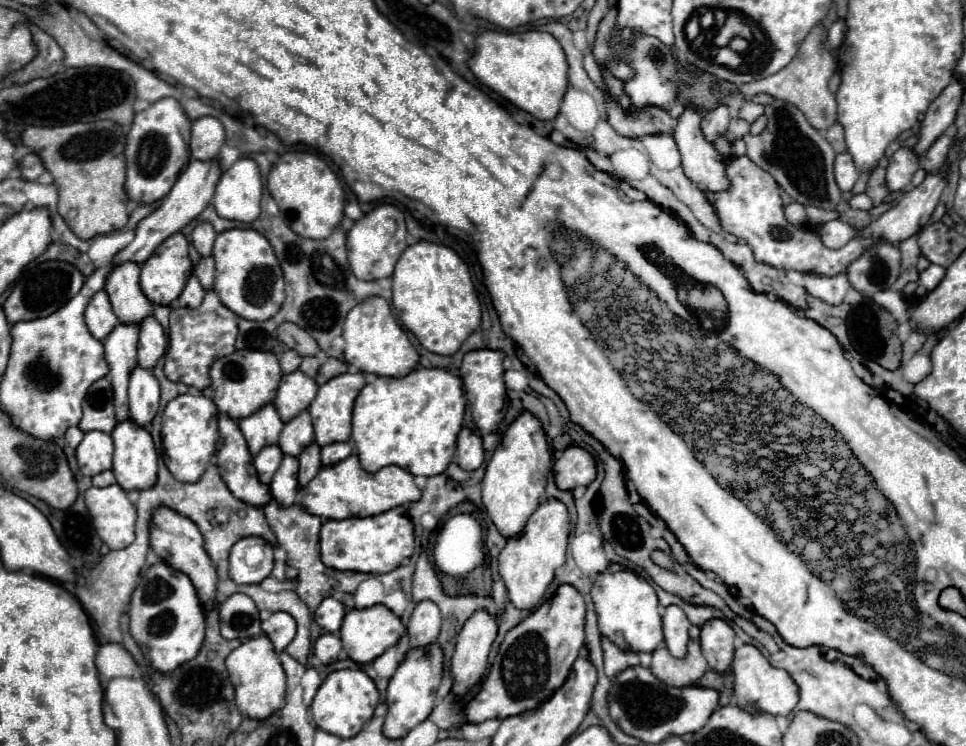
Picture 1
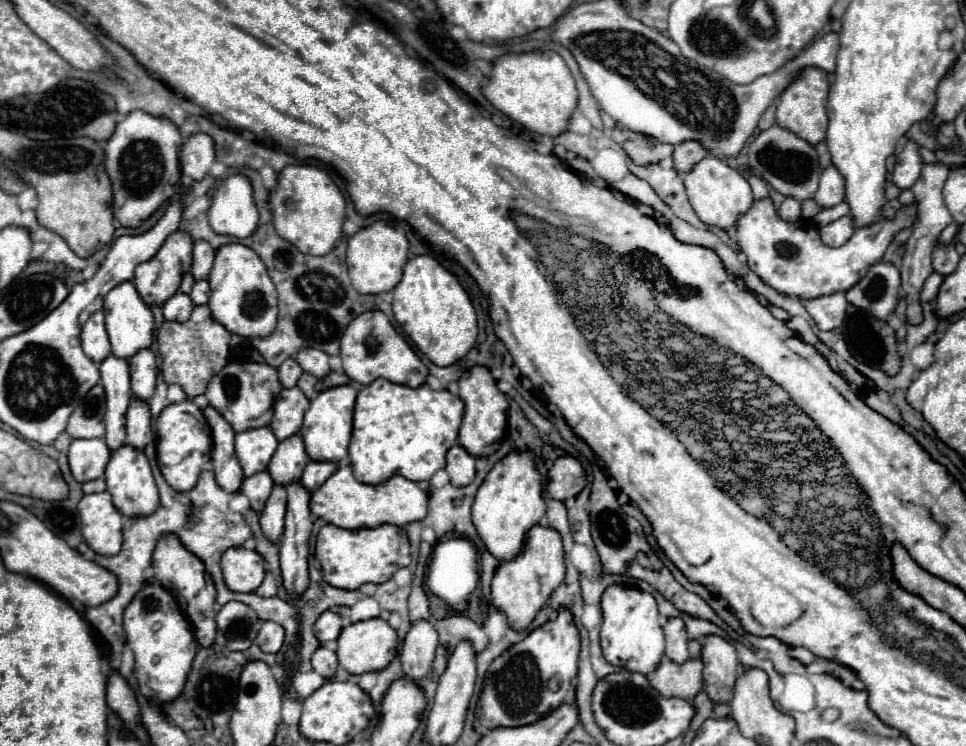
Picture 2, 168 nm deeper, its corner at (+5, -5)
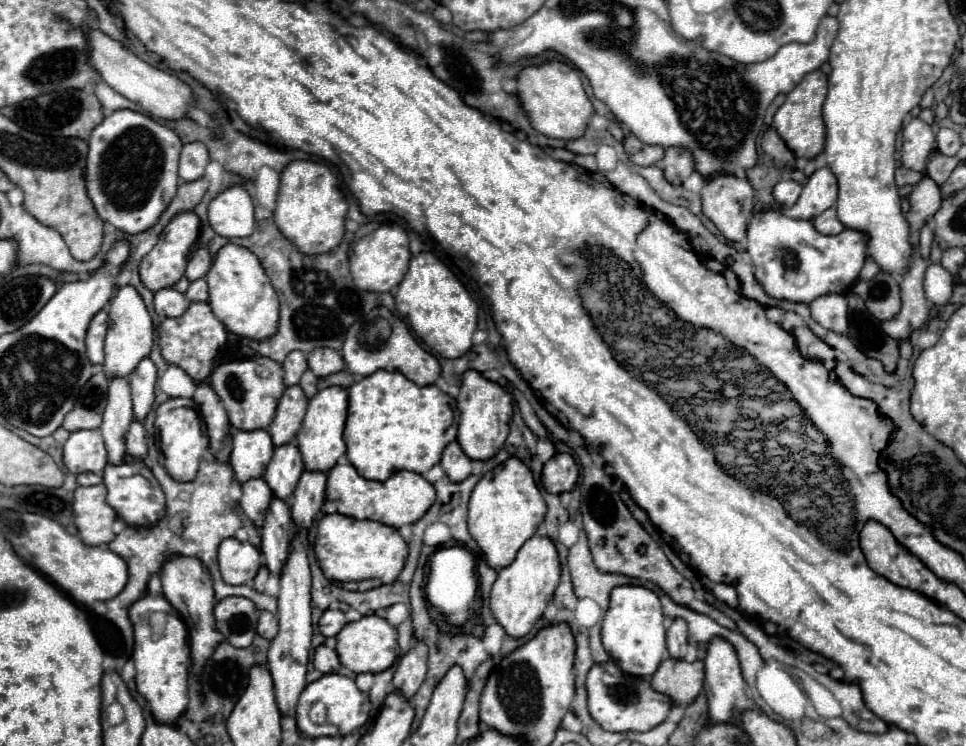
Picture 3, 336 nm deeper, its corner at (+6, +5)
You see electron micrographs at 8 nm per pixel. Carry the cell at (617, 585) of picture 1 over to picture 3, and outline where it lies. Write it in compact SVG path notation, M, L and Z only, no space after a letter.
M618 586L610 594L610 608L602 622L602 642L610 658L630 676L652 676L666 652L664 614L658 596L644 586Z

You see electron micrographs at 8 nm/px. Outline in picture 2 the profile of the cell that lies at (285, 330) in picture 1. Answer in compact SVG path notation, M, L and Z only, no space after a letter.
M301 348L297 352L297 358L299 366L309 372L309 374L315 374L317 378L323 378L331 368L329 368L329 356L321 350L315 350L315 348Z

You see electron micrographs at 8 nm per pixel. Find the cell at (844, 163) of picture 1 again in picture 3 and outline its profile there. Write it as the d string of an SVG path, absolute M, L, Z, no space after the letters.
M820 168L808 178L808 184L804 186L798 202L790 208L784 208L782 212L790 218L814 220L814 216L822 214L826 208L832 208L836 204L836 198L836 176L830 172L830 168Z

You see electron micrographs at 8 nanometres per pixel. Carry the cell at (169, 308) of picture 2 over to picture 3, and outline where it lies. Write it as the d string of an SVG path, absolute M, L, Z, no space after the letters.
M164 288L154 294L154 310L158 316L178 318L188 308L188 304L190 302L184 298L184 294L180 294L174 288Z

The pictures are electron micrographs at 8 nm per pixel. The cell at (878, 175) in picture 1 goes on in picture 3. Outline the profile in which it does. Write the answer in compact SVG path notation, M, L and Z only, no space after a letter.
M898 168L896 170L896 184L898 186L904 186L904 184L918 184L920 180L924 178L924 174L922 172L914 172L914 170L908 170L908 168Z

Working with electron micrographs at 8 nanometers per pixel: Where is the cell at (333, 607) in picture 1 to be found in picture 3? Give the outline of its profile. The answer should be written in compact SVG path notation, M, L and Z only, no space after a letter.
M326 610L320 618L320 632L328 636L336 636L346 626L346 618L340 610Z

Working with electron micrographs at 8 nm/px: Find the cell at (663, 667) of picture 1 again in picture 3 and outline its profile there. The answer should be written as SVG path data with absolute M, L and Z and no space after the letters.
M664 660L652 676L652 688L666 694L674 706L690 704L702 692L704 664L698 660L694 664L684 660Z

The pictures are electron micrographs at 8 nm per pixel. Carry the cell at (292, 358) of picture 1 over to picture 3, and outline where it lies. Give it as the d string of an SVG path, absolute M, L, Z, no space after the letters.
M290 352L290 356L286 356L282 368L284 368L284 382L286 382L286 386L298 384L300 376L308 368L306 354L304 352Z

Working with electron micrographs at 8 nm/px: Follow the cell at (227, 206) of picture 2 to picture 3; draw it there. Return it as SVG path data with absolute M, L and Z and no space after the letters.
M242 186L218 194L208 206L208 224L218 236L246 238L254 232L254 204Z

